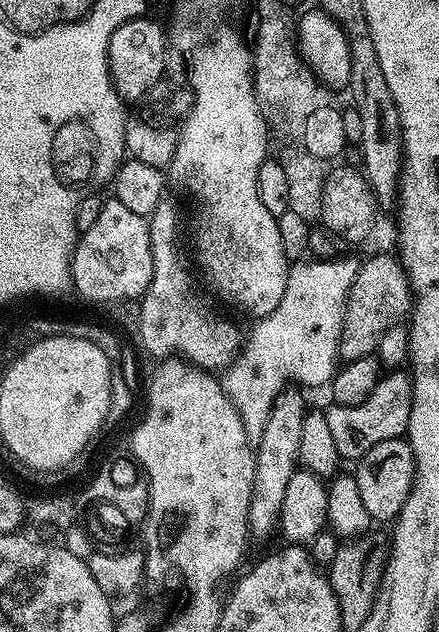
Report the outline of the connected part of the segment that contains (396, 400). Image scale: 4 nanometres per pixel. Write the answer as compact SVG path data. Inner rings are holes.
M408 372L389 373L382 376L375 391L363 403L358 405L330 404L330 409L324 410L327 423L331 427L331 436L335 439L335 447L342 458L361 458L375 443L383 439L404 438L409 427L411 415L411 399L413 398L413 383Z

